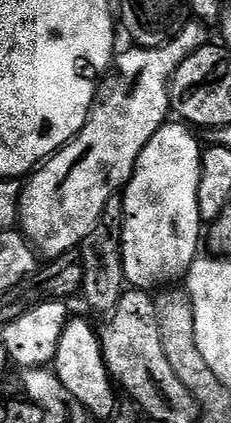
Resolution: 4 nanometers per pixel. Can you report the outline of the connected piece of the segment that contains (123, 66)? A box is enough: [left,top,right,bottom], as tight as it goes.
[18,22,211,258]

